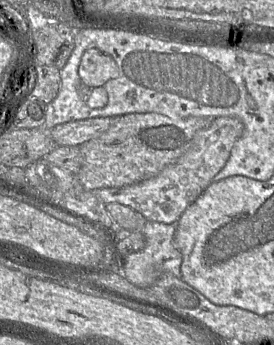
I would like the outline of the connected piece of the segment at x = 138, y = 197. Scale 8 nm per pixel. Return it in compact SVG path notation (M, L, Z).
M218 117L211 121L210 125L198 131L185 153L172 164L164 168L158 175L148 180L124 186L120 188L101 188L99 190L87 190L93 192L105 204L120 203L142 214L147 221L155 221L164 224L176 223L183 212L201 195L212 183L214 176L225 166L231 150L243 133L243 123L236 117Z

